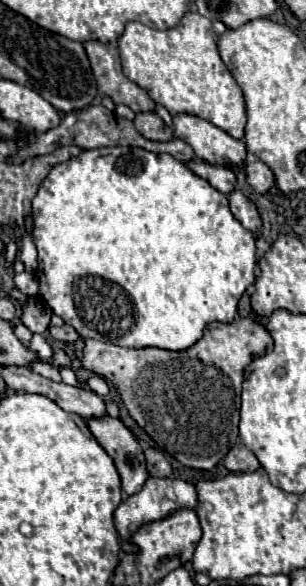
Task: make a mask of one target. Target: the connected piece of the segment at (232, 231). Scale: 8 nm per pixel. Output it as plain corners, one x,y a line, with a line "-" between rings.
117,146
117,148
95,148
83,150
79,156
69,158
63,164
53,166
53,170
43,180
37,196
33,198
33,242
39,252
37,280
41,284
39,296
51,306
51,310
73,326
81,338
95,338
115,346
127,348
165,348
165,350
187,350
201,336
209,322
233,322
237,314
237,304
249,284
255,282
255,238
243,224
231,214
229,200
223,192
213,188
207,180
195,176
183,162
175,160
171,154
155,154
143,148

